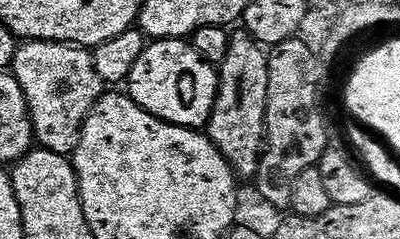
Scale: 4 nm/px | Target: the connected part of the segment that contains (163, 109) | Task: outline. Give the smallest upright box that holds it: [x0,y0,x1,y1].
[128,39,219,127]

